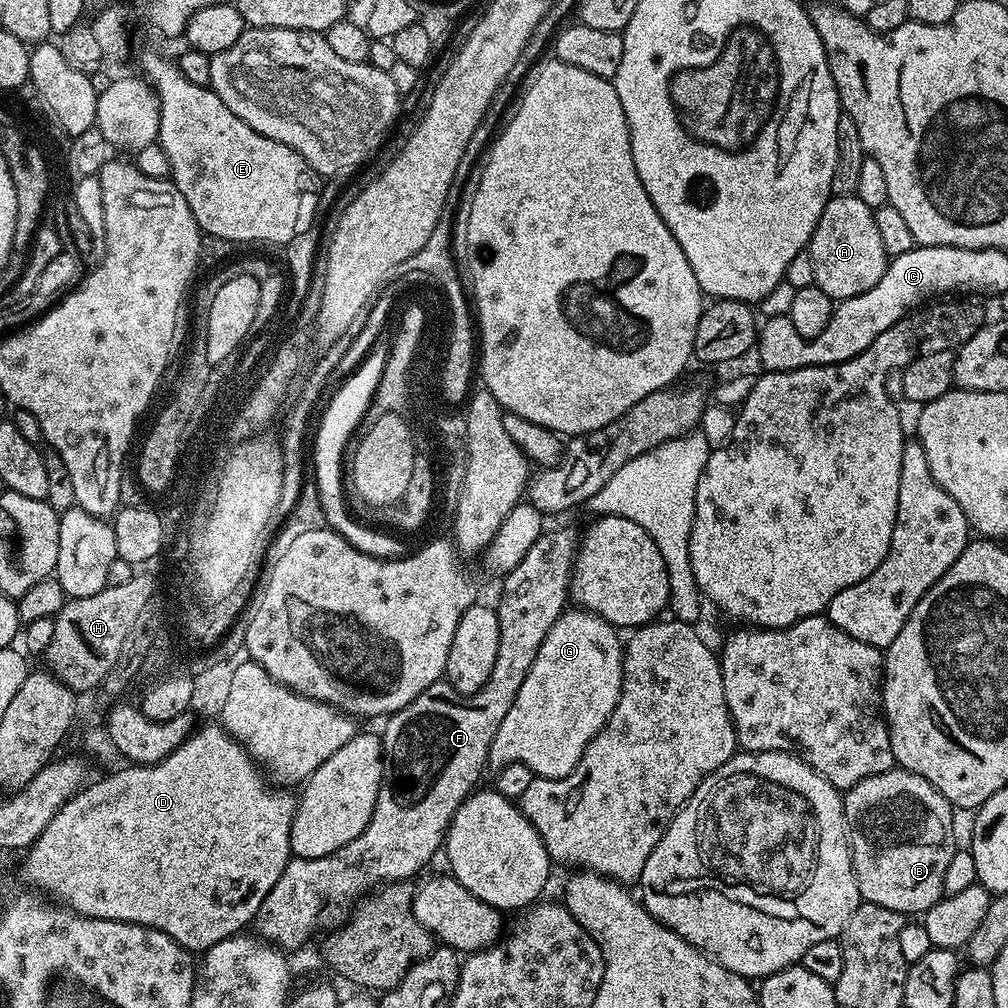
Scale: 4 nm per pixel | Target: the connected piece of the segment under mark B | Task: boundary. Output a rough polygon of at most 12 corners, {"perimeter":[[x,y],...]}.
{"perimeter":[[899,766],[843,793],[863,903],[923,914],[953,805]]}

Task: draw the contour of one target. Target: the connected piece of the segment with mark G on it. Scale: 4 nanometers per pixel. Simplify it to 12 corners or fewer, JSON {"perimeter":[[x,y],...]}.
{"perimeter":[[566,610],[494,742],[561,780],[624,689],[617,629]]}

